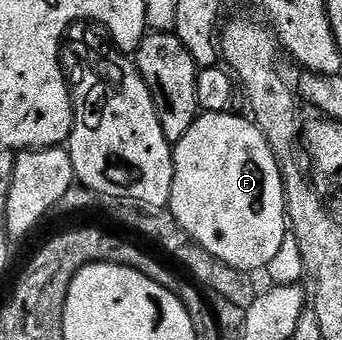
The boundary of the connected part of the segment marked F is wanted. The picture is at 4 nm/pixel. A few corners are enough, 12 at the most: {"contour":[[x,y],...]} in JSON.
{"contour":[[246,115],[173,146],[169,211],[213,258],[266,269],[289,231],[279,160]]}

